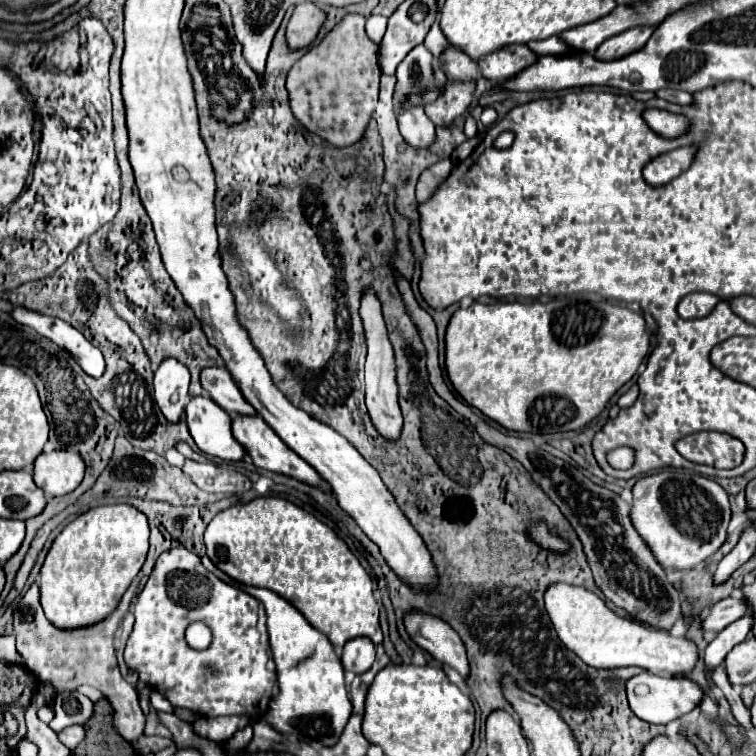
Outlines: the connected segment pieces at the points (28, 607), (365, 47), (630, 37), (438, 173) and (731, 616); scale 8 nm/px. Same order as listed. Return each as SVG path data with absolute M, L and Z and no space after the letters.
M133 582L127 588L119 606L113 610L113 614L109 614L107 618L103 618L101 622L97 622L93 626L83 626L83 628L73 628L73 630L61 630L45 618L43 608L39 604L39 586L37 584L31 584L27 594L21 598L17 610L13 612L17 652L21 652L25 664L31 668L65 668L65 688L67 690L73 690L81 684L93 684L93 688L101 690L113 706L113 728L127 742L133 742L143 734L145 716L143 716L139 700L137 700L137 690L119 672L113 638L119 628L119 622L129 612L129 606L131 606L131 600L135 598L135 594L137 594L137 582Z
M349 14L345 16L315 48L311 48L301 60L293 64L287 76L287 90L291 100L291 110L295 118L313 134L331 142L333 146L351 146L361 140L365 128L361 124L369 124L369 118L377 106L379 94L379 76L381 68L377 64L377 44L369 42L365 34L365 16Z
M635 26L633 30L625 30L621 34L617 34L615 38L607 38L595 50L595 58L597 60L617 60L631 52L637 52L647 44L653 30L655 30L653 26Z
M451 160L437 162L437 164L429 166L427 170L423 170L423 174L419 176L419 182L417 182L417 200L419 202L429 200L431 194L437 190L437 186L441 186L441 182L451 174L451 170L453 170Z
M725 598L721 602L717 602L709 614L707 620L703 620L703 630L713 630L719 632L725 626L729 626L731 622L739 620L741 616L745 616L749 610L749 604L745 602L745 598Z

